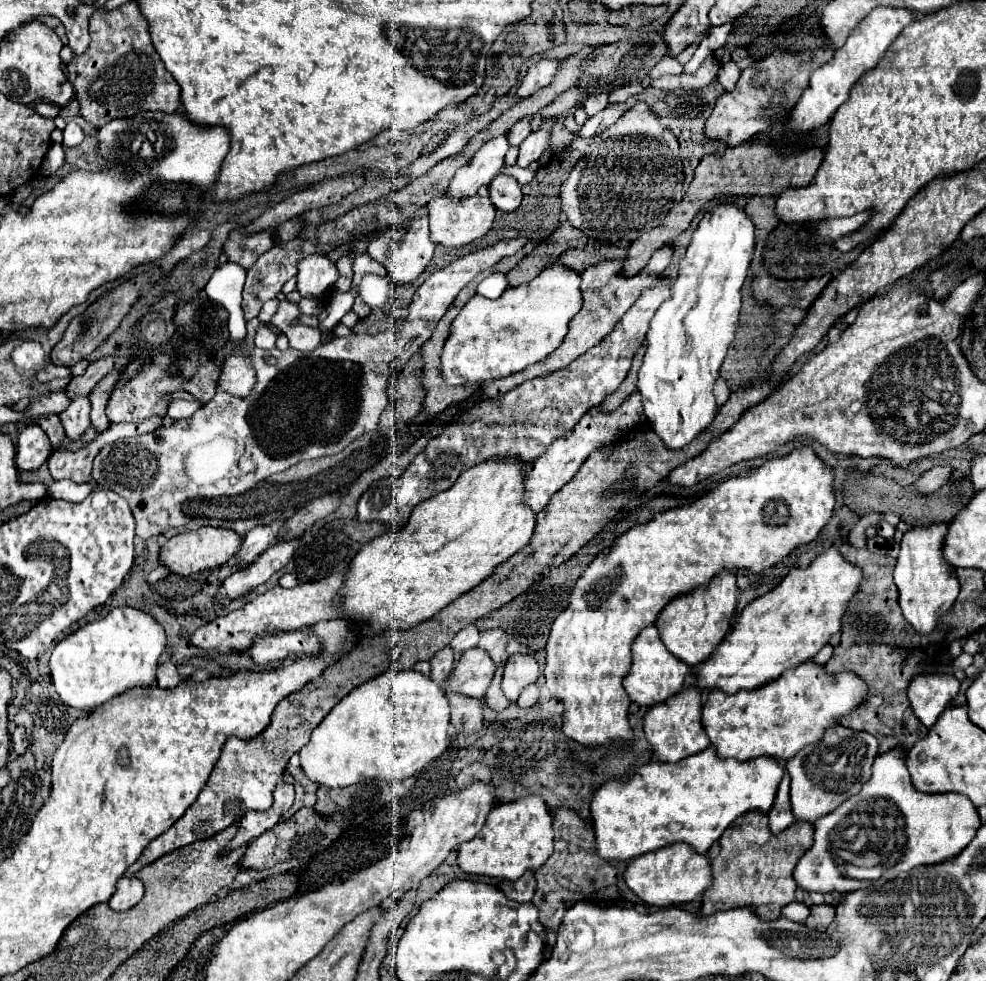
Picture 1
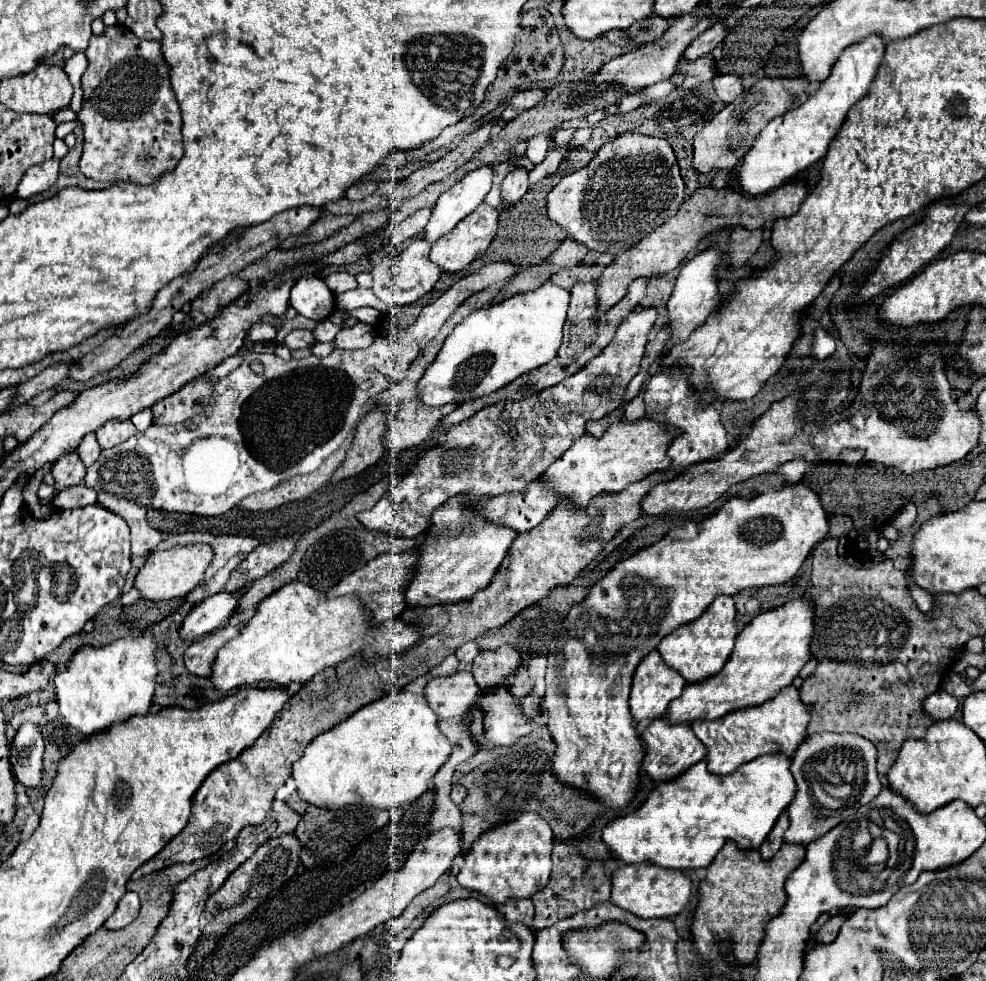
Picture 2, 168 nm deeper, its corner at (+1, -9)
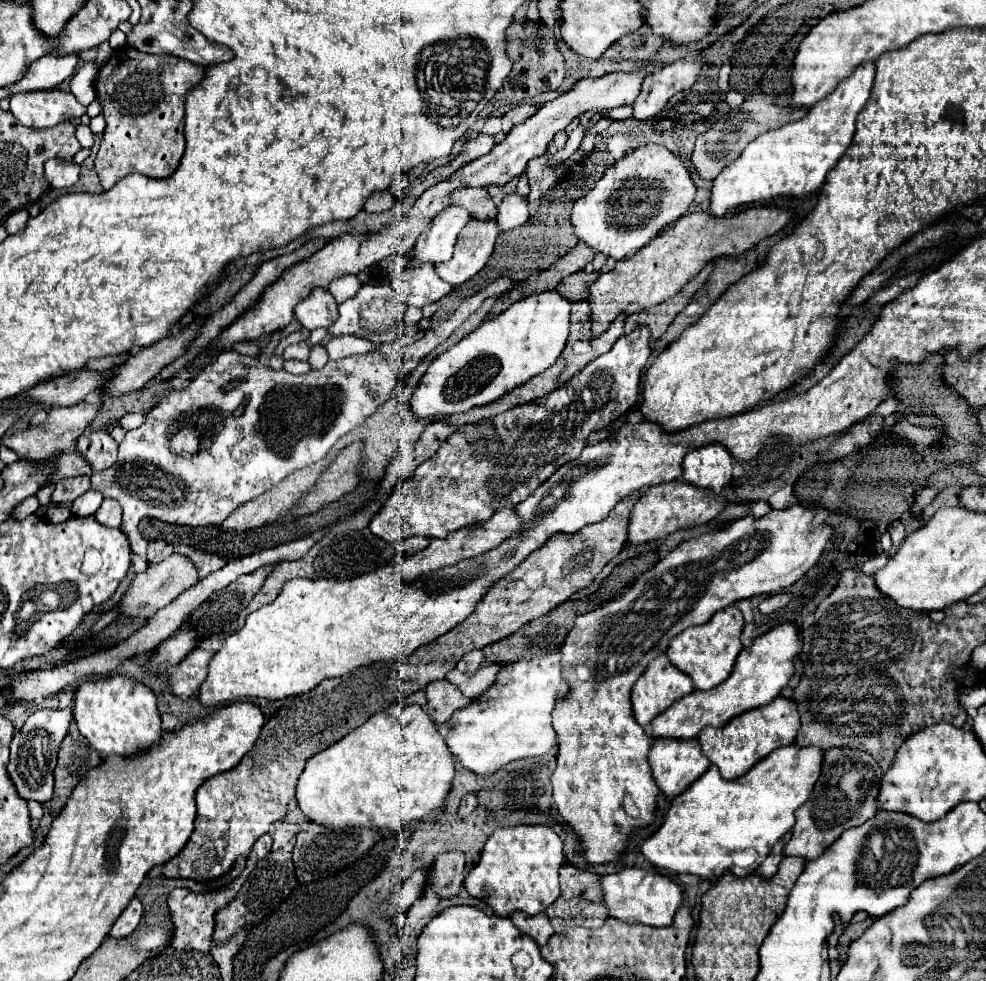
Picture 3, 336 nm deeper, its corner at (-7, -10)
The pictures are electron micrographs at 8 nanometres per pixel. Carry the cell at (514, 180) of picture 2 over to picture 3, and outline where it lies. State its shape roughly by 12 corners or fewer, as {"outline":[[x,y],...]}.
{"outline":[[507,195],[499,205],[499,231],[517,229],[529,219],[527,199]]}

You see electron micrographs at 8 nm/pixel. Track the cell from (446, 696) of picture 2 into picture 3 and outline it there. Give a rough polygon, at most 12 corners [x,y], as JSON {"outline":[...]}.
{"outline":[[447,679],[425,689],[435,725],[471,703]]}

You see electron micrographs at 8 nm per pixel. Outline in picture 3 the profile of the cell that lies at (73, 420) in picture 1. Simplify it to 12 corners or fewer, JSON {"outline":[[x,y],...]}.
{"outline":[[89,477],[55,485],[53,503],[71,503],[91,489]]}

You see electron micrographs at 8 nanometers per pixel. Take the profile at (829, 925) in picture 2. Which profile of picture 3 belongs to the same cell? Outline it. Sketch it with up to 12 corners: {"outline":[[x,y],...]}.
{"outline":[[851,923],[839,937],[841,957],[847,955],[851,945],[871,923]]}

